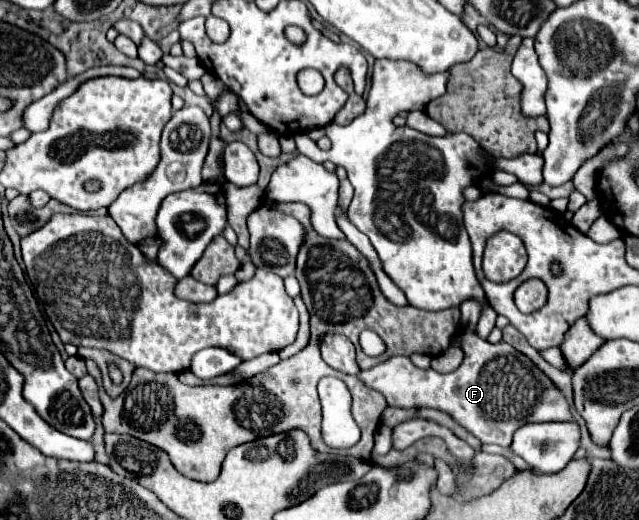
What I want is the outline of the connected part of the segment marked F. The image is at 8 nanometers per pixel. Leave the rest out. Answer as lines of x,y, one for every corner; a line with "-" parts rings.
471,332
465,334
465,358
461,366
449,374
439,374
433,368
421,370
405,356
391,356
369,370
361,370
357,378
367,388
381,392
389,406
437,408
447,412
485,444
511,446
513,432
529,422
571,420
563,394
551,386
549,378
527,356
505,342
489,344

